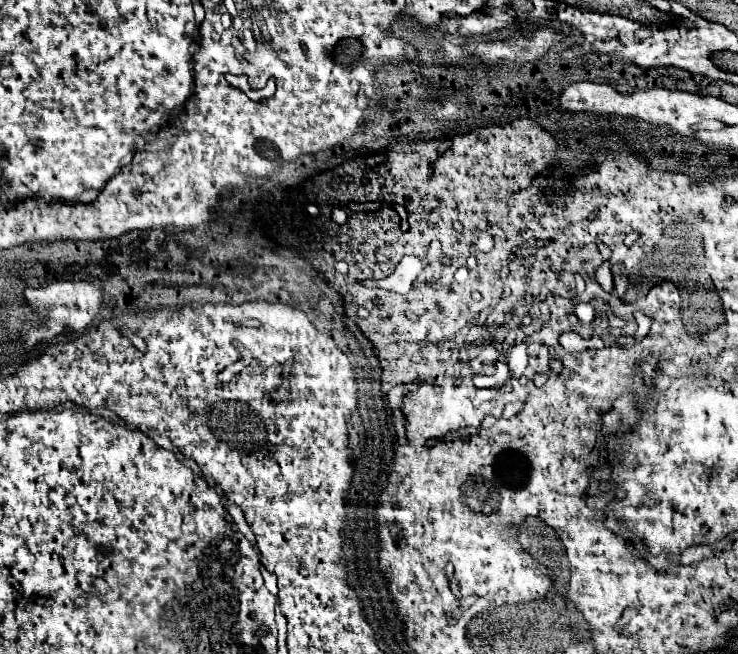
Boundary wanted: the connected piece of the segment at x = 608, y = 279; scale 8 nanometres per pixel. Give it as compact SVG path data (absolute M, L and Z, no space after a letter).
M602 264L595 272L597 282L601 288L610 293L613 288L613 276L609 264Z

